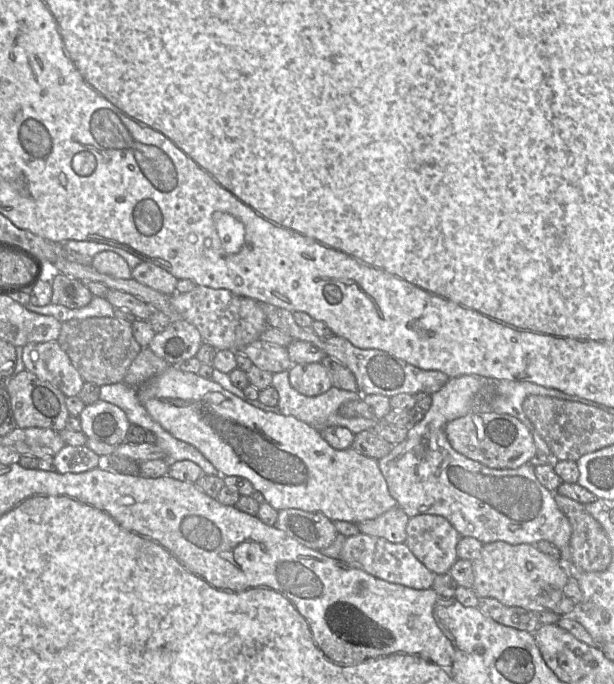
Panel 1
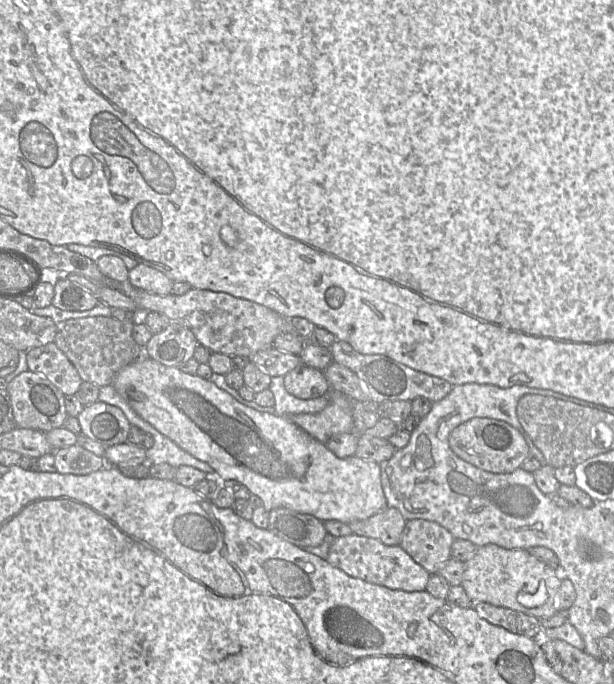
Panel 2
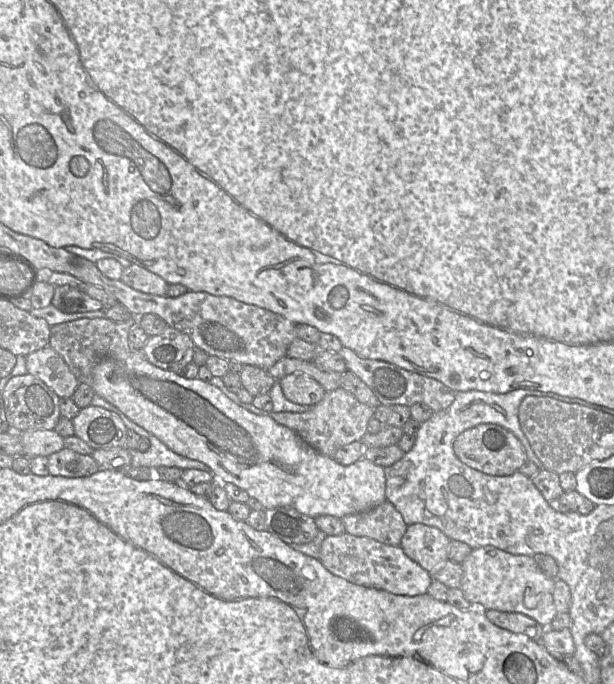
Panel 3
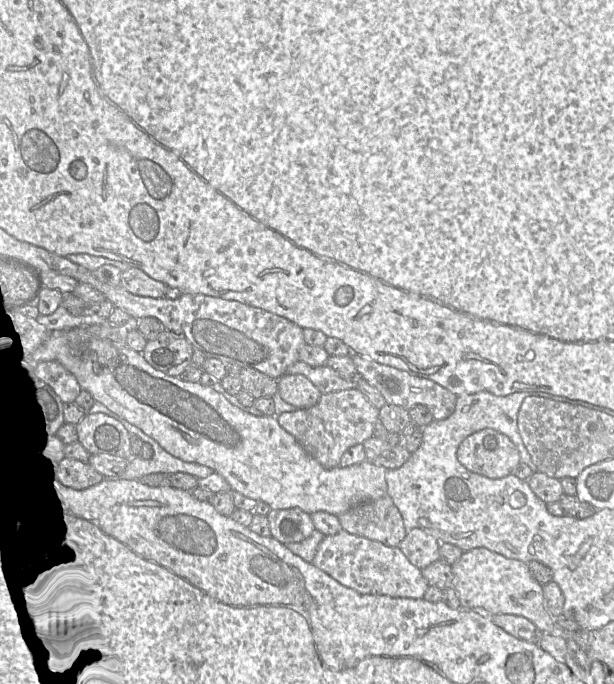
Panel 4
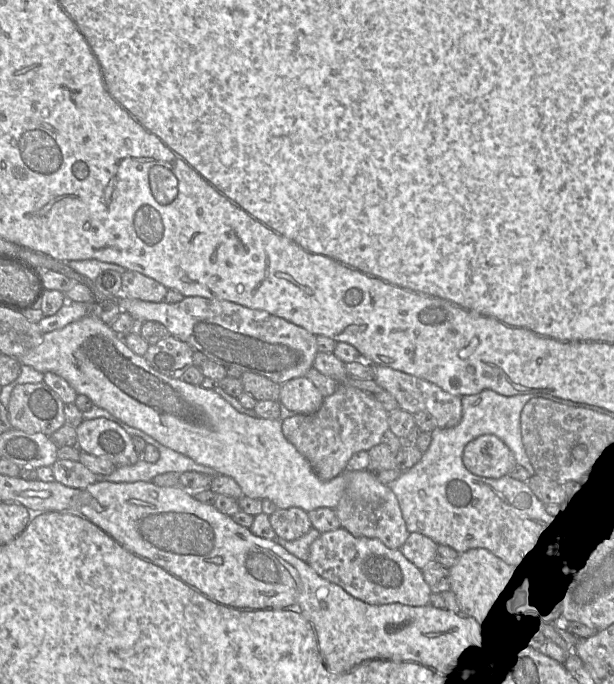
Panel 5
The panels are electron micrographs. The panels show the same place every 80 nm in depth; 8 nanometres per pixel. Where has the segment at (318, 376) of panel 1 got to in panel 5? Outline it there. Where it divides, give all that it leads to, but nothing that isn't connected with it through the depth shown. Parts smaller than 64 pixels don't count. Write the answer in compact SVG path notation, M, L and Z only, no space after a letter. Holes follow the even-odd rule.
M305 376L292 378L281 385L279 402L297 414L312 414L322 405L324 396Z

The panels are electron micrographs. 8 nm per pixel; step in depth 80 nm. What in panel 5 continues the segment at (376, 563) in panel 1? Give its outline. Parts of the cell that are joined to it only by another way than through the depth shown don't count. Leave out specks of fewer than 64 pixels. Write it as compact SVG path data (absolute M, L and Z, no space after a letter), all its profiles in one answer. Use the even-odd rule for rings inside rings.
M342 527L322 533L310 545L307 563L319 576L365 603L400 603L409 606L429 604L432 591L422 571L407 560L400 549L390 549L378 539L353 536Z

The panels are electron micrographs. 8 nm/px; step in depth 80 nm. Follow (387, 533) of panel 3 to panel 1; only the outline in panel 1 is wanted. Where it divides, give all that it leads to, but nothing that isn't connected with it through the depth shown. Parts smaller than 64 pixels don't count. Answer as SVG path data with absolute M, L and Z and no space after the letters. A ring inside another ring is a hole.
M398 506L379 517L358 524L360 533L384 538L392 543L405 543L408 515Z

